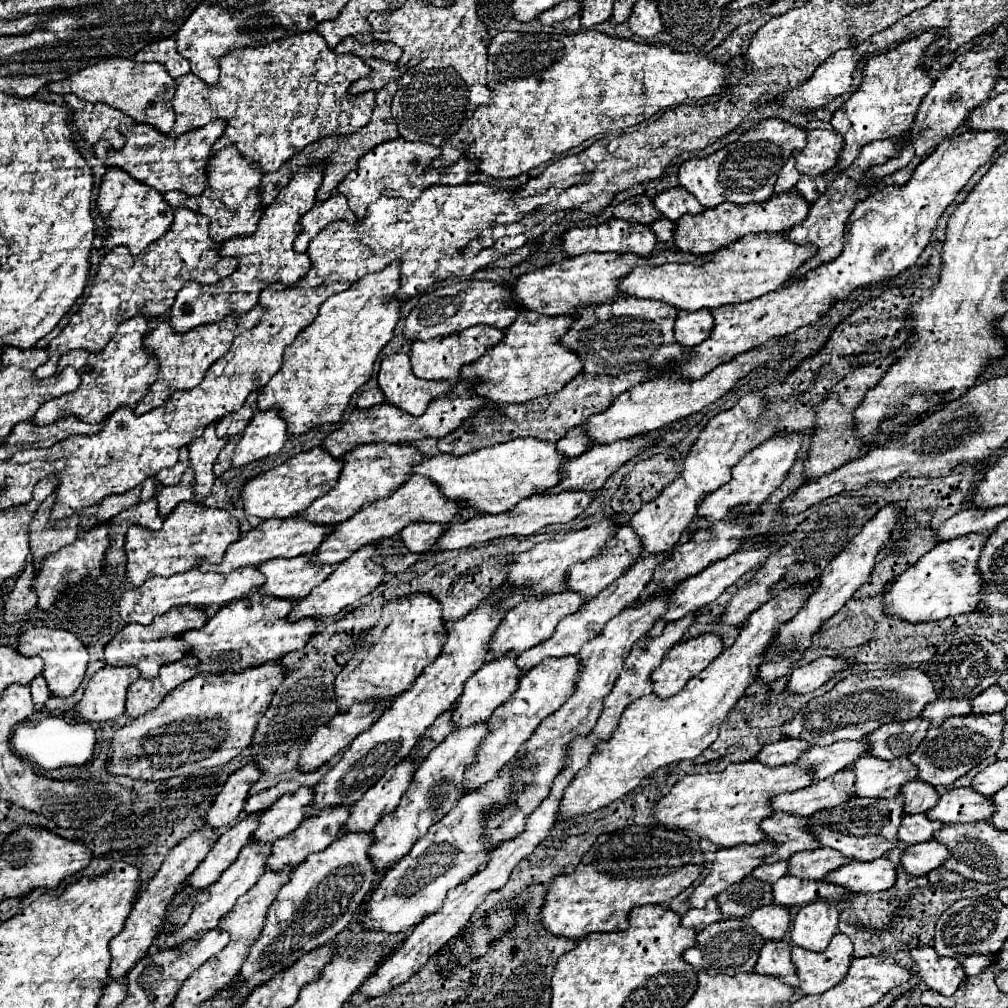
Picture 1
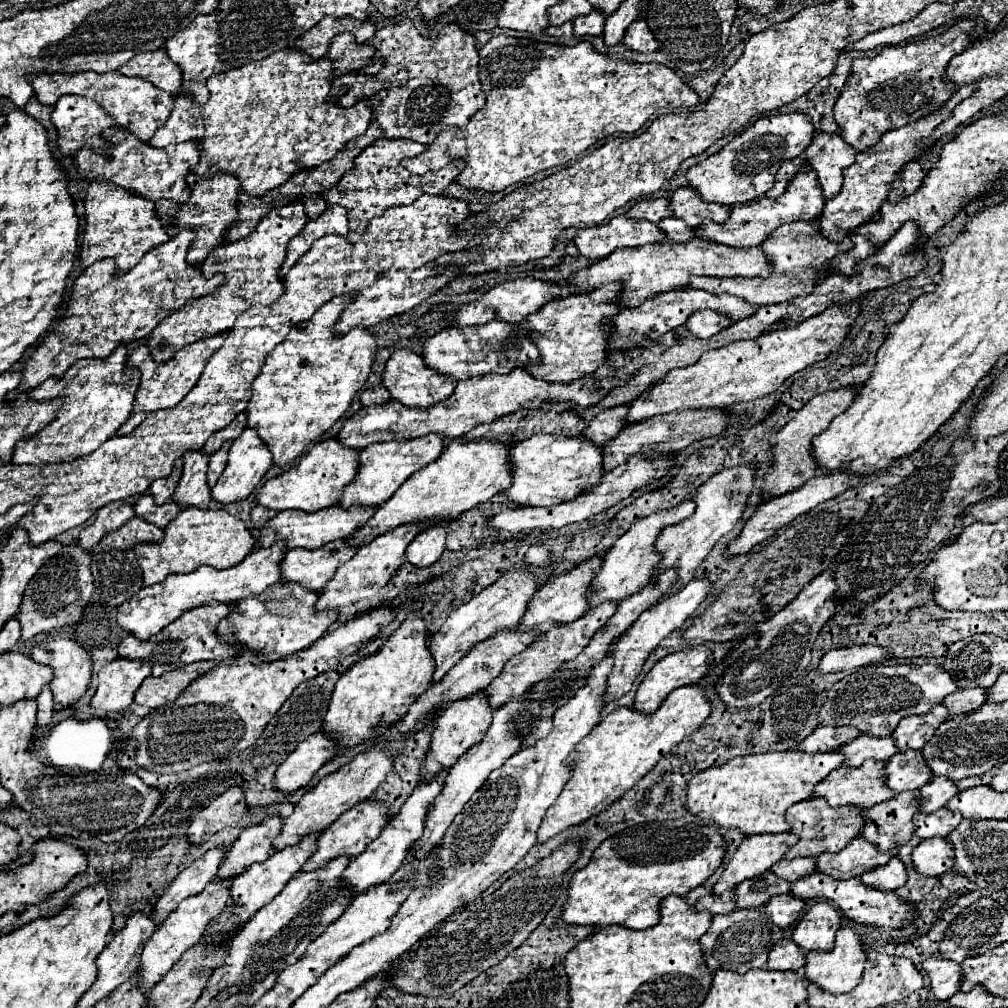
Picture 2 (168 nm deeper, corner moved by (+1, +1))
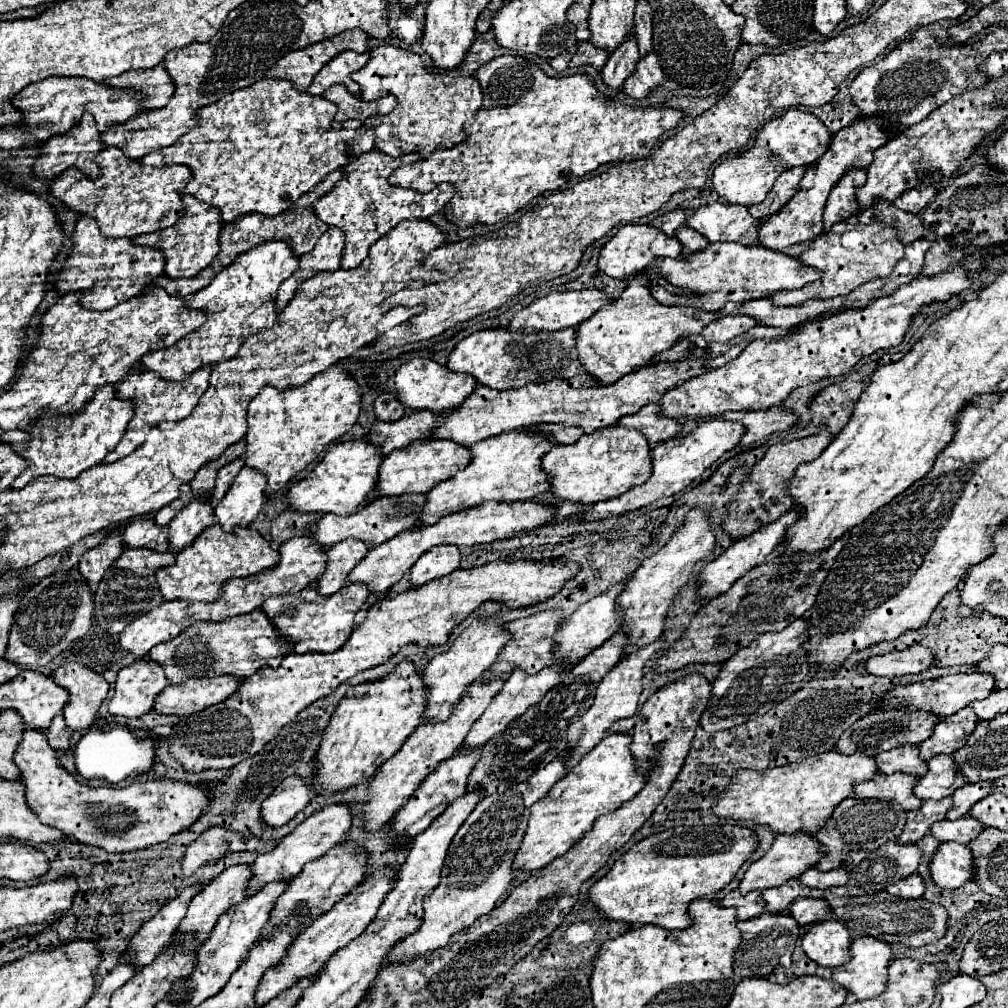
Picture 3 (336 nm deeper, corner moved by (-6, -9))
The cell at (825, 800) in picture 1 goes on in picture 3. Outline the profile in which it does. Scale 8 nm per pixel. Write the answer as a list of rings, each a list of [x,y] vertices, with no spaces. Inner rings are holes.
[[[876,774],[872,780],[854,786],[854,796],[898,802],[906,810],[918,810],[922,800],[914,796],[914,786],[916,778],[908,774]]]

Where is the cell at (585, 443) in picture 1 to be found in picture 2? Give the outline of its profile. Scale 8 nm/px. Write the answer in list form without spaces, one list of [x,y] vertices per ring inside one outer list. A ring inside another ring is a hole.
[[[619,406],[619,408],[609,408],[605,412],[601,412],[585,430],[583,430],[583,436],[601,446],[605,444],[607,440],[611,440],[611,436],[617,436],[621,432],[621,428],[625,428],[627,424],[623,424],[623,416],[627,414],[627,406]]]

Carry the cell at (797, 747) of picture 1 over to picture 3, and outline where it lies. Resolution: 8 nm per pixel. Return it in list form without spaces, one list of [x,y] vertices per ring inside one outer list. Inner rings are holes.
[[[886,710],[886,712],[876,712],[876,718],[882,720],[872,720],[874,714],[854,722],[854,726],[850,726],[850,730],[846,730],[842,734],[842,738],[838,740],[836,750],[842,754],[866,754],[866,756],[876,756],[884,750],[892,750],[896,746],[902,744],[920,744],[924,740],[928,740],[934,732],[934,726],[942,720],[940,716],[936,716],[934,712],[904,712],[904,710]]]

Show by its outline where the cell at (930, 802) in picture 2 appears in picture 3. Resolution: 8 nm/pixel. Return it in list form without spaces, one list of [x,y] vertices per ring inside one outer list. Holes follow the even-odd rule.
[[[976,782],[976,784],[966,784],[966,786],[958,788],[952,794],[954,806],[952,806],[952,810],[950,810],[950,814],[946,818],[948,820],[958,820],[964,814],[968,814],[970,808],[976,802],[980,802],[982,798],[986,798],[990,794],[990,788],[992,788],[992,782]]]

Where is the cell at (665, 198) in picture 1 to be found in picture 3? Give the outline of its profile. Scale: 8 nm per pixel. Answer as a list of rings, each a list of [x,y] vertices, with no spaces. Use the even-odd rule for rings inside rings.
[[[712,202],[694,212],[688,218],[688,226],[706,236],[710,242],[738,242],[738,244],[756,244],[758,226],[746,206],[730,206]]]

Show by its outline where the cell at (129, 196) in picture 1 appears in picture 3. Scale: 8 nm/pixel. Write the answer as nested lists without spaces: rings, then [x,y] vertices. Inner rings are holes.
[[[82,216],[72,234],[70,256],[54,278],[54,288],[60,294],[82,292],[82,306],[88,310],[110,310],[120,302],[138,296],[148,282],[162,274],[162,252],[146,246],[134,246],[128,238],[108,240],[102,238],[98,224],[92,218]]]

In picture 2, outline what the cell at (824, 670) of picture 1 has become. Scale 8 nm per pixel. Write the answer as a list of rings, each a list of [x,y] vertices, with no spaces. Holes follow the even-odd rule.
[[[851,646],[851,648],[835,648],[829,650],[817,666],[819,674],[831,674],[831,672],[841,672],[841,670],[851,670],[859,668],[865,664],[873,662],[883,662],[889,658],[889,652],[879,646]]]

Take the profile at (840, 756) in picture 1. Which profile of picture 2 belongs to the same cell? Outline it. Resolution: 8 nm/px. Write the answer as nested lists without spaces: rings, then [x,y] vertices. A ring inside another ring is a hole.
[[[859,736],[843,746],[837,748],[843,756],[843,766],[861,766],[865,760],[889,760],[893,754],[897,754],[895,742],[891,736],[887,738],[871,738],[871,736]]]

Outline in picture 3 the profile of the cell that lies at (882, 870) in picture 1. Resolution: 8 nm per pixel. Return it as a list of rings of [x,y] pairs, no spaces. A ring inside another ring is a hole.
[[[912,874],[910,878],[904,878],[902,882],[888,886],[886,892],[898,898],[920,898],[924,894],[924,880],[918,874]]]

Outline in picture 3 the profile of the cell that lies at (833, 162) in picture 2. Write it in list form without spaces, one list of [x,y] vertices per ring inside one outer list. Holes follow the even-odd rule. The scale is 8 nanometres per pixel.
[[[850,170],[834,186],[824,210],[824,232],[830,232],[830,228],[836,222],[848,220],[858,212],[856,188],[860,188],[864,182],[866,182],[866,170]]]

